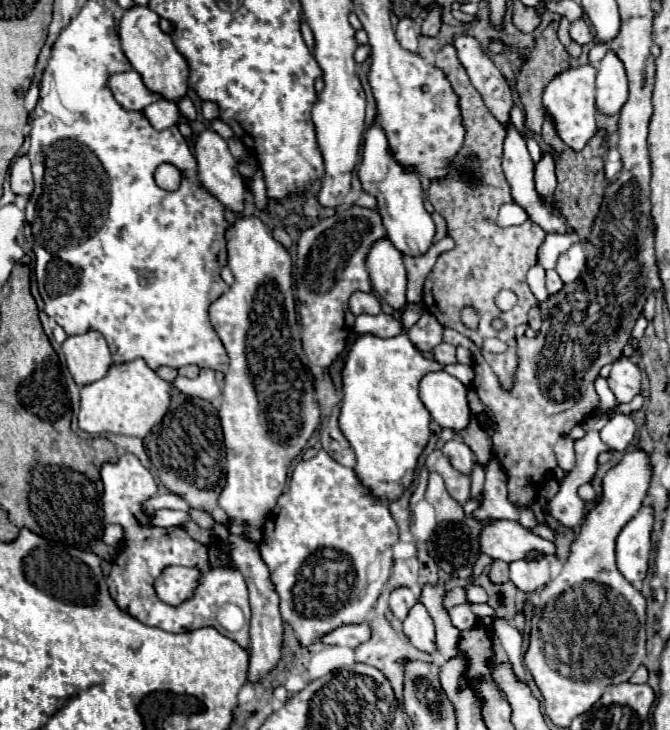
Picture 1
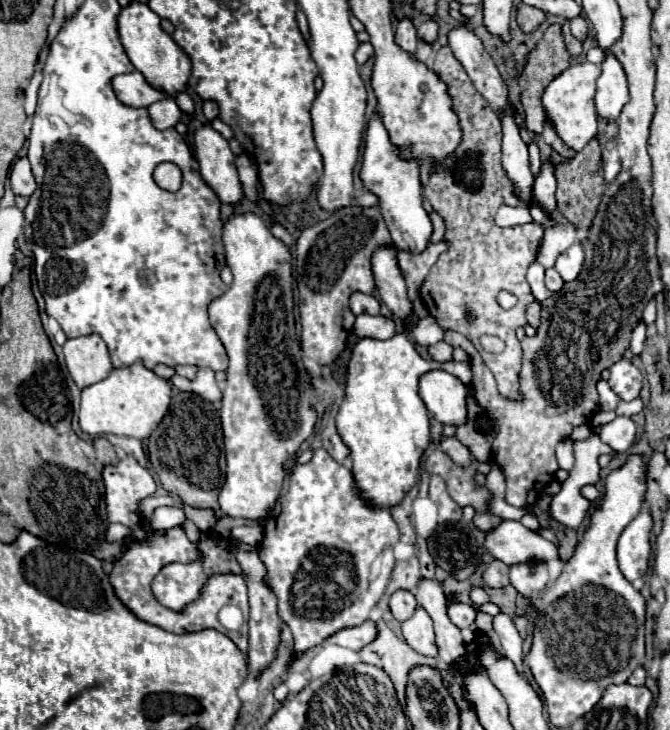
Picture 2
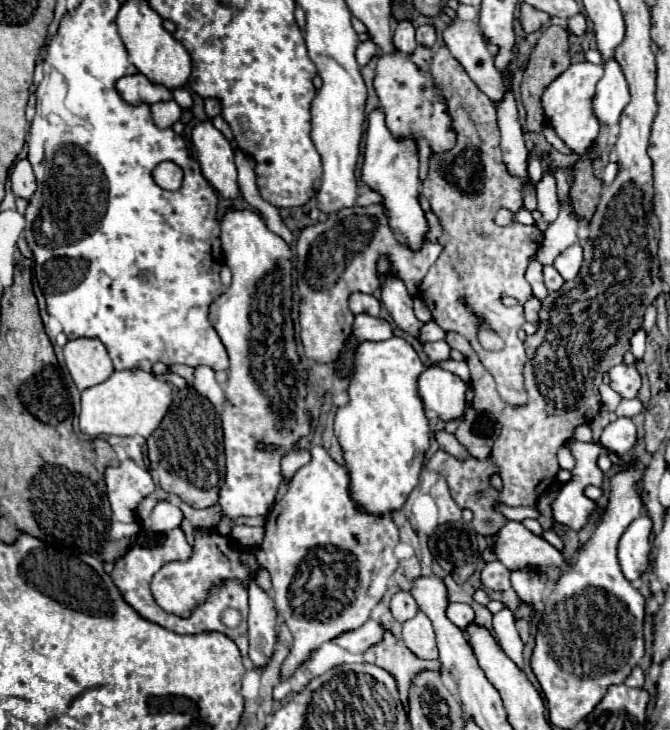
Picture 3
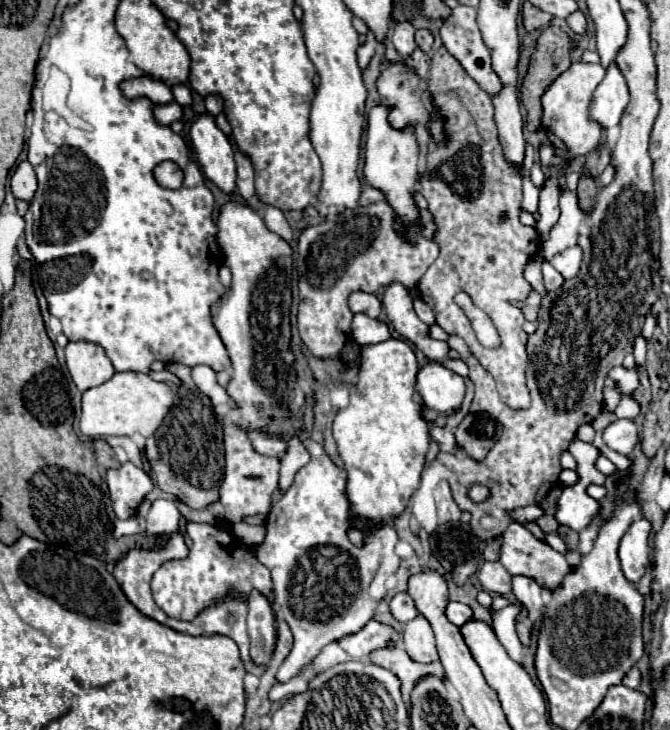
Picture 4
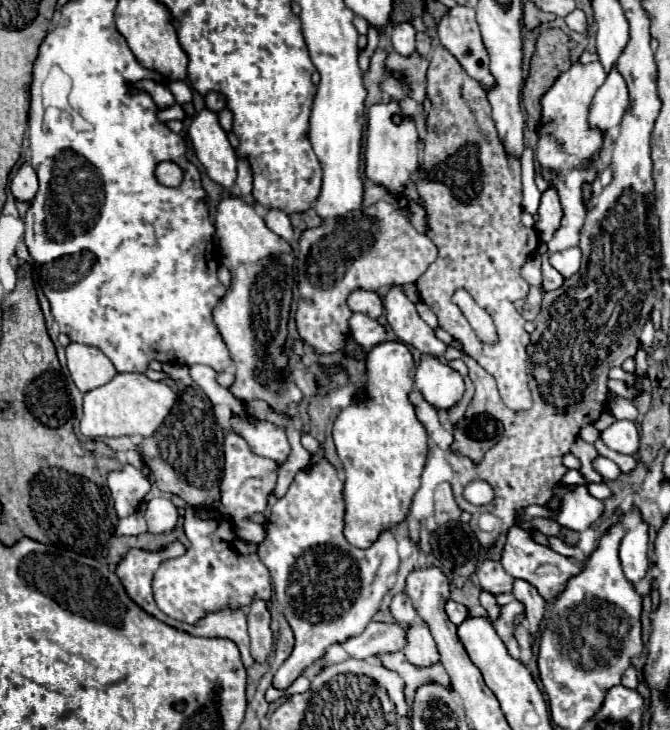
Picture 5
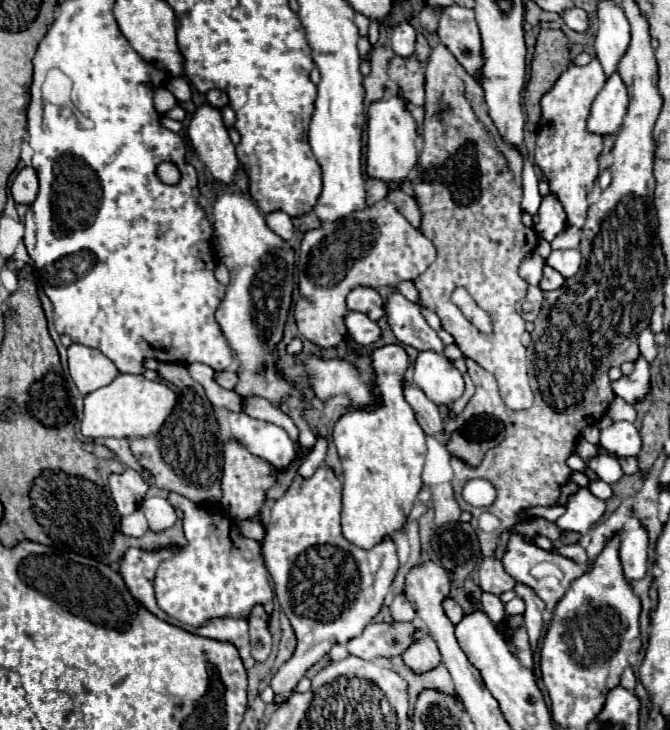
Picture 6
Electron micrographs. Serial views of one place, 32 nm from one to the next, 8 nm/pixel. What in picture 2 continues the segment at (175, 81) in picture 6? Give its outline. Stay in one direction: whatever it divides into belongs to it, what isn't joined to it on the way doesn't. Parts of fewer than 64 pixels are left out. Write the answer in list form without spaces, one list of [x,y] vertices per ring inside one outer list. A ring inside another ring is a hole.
[[[182,92],[182,94],[176,96],[176,104],[180,106],[180,110],[182,110],[184,114],[188,114],[190,118],[194,116],[194,104],[192,104],[192,98],[190,98],[186,92]]]

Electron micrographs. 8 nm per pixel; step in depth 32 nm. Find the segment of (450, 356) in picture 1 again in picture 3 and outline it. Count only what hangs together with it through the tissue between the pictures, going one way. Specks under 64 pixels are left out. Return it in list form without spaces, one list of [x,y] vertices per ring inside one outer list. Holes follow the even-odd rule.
[[[440,340],[440,342],[426,342],[422,346],[424,346],[424,352],[428,354],[428,358],[432,362],[442,362],[442,360],[450,358],[450,350],[452,348],[444,340]]]

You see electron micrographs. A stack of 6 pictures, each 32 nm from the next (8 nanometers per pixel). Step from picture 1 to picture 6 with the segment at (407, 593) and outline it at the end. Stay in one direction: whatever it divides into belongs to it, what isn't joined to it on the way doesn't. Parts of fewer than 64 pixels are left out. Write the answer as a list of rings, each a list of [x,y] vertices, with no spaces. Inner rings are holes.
[[[398,594],[390,604],[390,614],[396,622],[412,622],[416,618],[416,610],[404,594]]]

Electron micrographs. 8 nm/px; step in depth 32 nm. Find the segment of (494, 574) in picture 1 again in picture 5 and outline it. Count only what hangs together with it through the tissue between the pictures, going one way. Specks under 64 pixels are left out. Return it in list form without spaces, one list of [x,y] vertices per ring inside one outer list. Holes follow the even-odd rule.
[[[486,560],[478,568],[478,580],[480,580],[482,590],[488,590],[492,594],[508,592],[508,588],[512,588],[512,582],[514,582],[514,578],[502,568],[502,564],[492,562],[492,560]]]

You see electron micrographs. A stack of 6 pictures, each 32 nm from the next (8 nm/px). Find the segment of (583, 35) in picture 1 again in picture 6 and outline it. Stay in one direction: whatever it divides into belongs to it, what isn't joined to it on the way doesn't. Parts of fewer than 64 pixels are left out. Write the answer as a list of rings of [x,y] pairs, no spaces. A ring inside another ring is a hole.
[[[572,8],[562,18],[568,24],[568,28],[572,28],[576,32],[584,32],[588,26],[588,18],[586,18],[586,12],[582,8]]]

